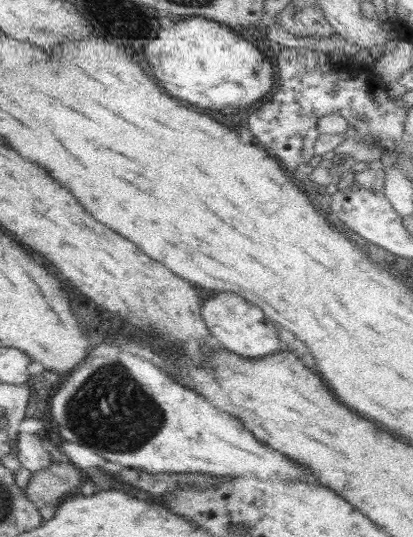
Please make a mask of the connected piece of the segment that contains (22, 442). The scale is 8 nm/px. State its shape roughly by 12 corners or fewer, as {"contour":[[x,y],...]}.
{"contour":[[36,434],[16,441],[21,465],[31,473],[54,463]]}

